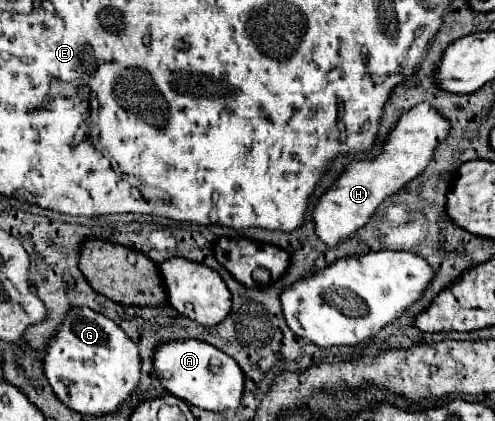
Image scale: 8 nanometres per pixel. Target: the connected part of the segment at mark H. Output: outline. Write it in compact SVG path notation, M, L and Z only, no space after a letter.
M418 104L410 112L402 114L398 126L390 132L382 152L370 162L350 162L338 184L320 198L314 208L318 238L328 248L334 248L338 246L338 242L348 240L354 232L364 228L386 198L400 192L408 182L412 182L426 170L448 132L450 120L430 104Z

